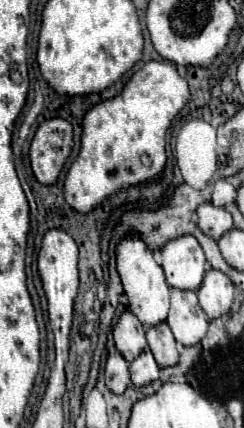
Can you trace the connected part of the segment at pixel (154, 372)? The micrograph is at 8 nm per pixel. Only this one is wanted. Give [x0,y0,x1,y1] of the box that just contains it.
[130,347,160,387]

